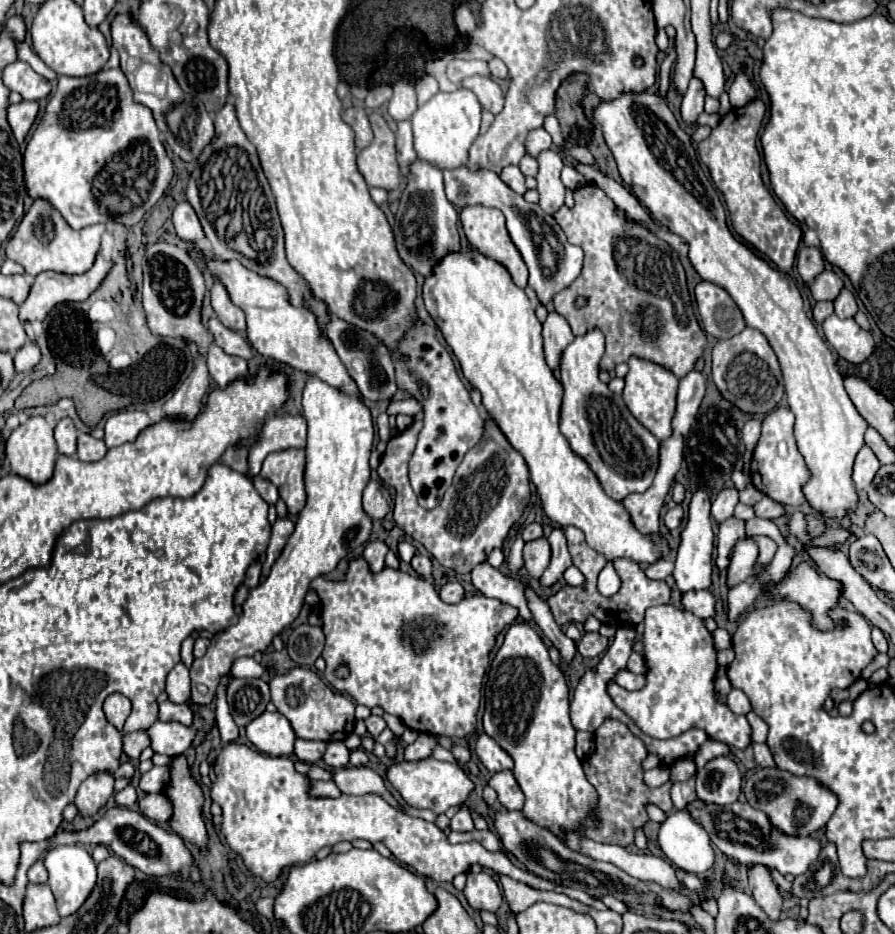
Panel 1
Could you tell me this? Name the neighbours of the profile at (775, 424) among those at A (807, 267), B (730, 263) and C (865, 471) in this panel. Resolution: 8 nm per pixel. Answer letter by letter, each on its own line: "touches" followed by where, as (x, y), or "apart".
A: apart
B: touches (799, 452)
C: apart

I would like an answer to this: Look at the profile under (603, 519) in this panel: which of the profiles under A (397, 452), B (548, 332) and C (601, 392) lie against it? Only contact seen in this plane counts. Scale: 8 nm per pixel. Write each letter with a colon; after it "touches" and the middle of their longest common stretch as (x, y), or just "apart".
A: touches (512, 446)
B: touches (543, 350)
C: touches (571, 447)

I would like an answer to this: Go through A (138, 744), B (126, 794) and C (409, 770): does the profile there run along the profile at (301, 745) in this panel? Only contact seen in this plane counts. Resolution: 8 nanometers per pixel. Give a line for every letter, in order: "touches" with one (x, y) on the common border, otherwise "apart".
A: apart
B: apart
C: apart

